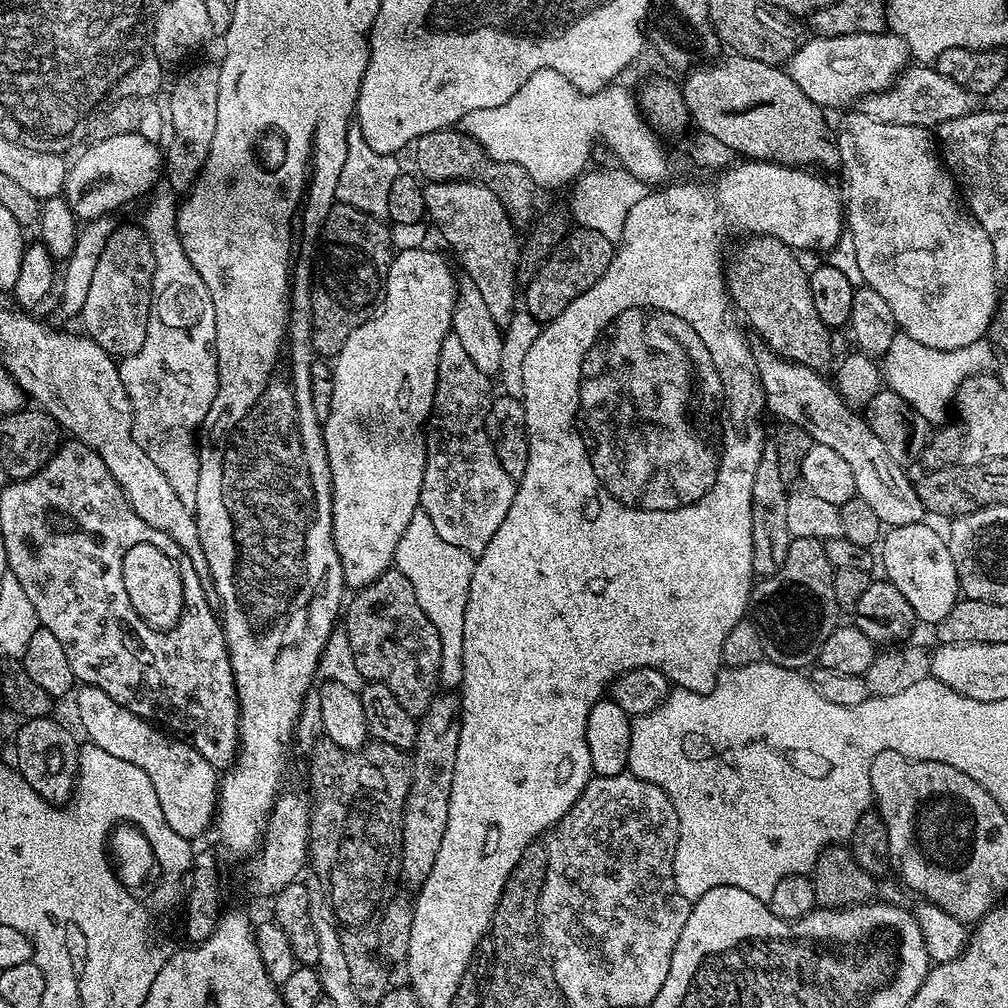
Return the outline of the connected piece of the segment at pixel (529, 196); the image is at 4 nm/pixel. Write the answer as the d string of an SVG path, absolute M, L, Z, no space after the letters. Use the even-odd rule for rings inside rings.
M459 130L431 132L418 138L414 145L416 151L416 168L425 181L441 184L447 180L470 180L474 184L486 186L504 204L508 217L517 226L531 225L536 210L536 192L538 185L532 181L530 174L522 166L510 162L498 162L486 154L486 150L474 138Z

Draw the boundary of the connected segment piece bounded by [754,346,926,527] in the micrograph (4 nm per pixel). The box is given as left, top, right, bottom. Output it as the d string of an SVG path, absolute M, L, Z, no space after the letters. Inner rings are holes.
M760 346L755 349L756 357L756 374L760 382L760 387L764 391L764 402L767 411L773 412L777 416L777 421L785 424L793 424L806 434L817 444L830 446L830 450L835 450L850 462L850 468L854 470L854 482L856 483L856 495L861 496L874 509L874 514L878 514L881 525L900 527L906 526L907 523L918 523L923 521L926 516L924 503L920 500L920 495L916 493L916 484L907 476L905 469L901 465L893 462L890 454L886 452L886 446L882 446L878 434L870 430L867 419L856 412L851 412L849 405L843 396L836 391L833 381L828 380L815 368L808 368L804 364L796 364L792 360L785 360L777 352L773 352L767 346Z

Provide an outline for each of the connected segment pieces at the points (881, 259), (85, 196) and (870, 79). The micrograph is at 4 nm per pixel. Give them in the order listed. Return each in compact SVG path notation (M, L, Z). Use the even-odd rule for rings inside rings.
M858 110L849 111L852 112L844 121L840 124L840 136L838 132L838 143L840 145L840 161L843 168L846 168L848 174L848 192L846 188L846 226L852 232L852 240L854 242L854 248L856 250L856 264L860 267L860 272L864 275L863 283L869 288L878 290L878 294L882 294L882 298L886 298L886 302L890 302L890 308L894 314L897 325L902 329L903 335L914 338L918 342L922 342L922 346L930 346L931 348L937 348L938 350L958 350L959 348L969 348L974 342L985 339L989 335L992 321L998 311L998 293L996 294L996 275L998 275L998 269L996 267L996 258L994 256L994 246L992 245L992 239L990 234L985 228L976 220L976 217L968 211L965 201L962 199L962 193L952 175L948 171L943 159L938 155L937 145L934 143L933 137L930 135L929 129L919 128L918 126L902 126L898 124L887 124L886 122L878 122L874 118L870 118L866 114L862 114Z
M135 131L117 132L114 138L87 145L76 161L71 161L64 180L63 198L75 219L85 222L115 213L115 208L136 200L156 179L162 176L162 152L155 143Z
M885 30L878 34L810 38L792 55L786 71L808 98L831 110L843 104L855 105L862 97L890 87L909 64L910 53L904 39Z

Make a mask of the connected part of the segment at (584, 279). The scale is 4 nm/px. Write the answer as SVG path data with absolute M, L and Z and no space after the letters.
M579 226L573 227L560 245L550 254L548 261L541 266L536 276L526 285L528 304L526 311L539 322L547 322L558 318L574 298L586 294L602 274L610 266L614 255L614 242L598 230L590 230Z

